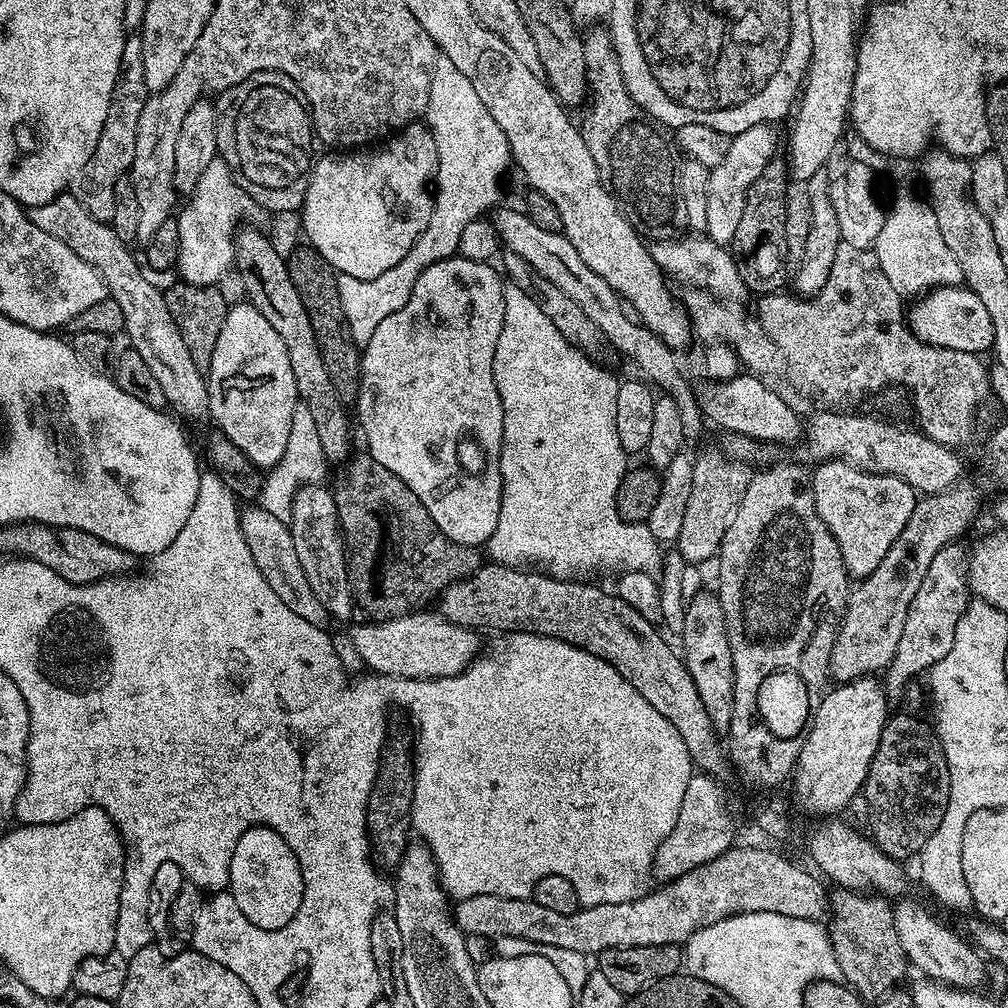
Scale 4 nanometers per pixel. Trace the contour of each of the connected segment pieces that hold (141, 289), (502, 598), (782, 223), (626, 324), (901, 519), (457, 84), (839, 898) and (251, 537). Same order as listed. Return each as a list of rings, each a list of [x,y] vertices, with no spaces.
[[[70,194],[55,196],[50,202],[31,209],[30,215],[34,226],[38,226],[38,230],[46,230],[46,234],[54,234],[54,238],[66,242],[66,246],[70,246],[70,250],[74,250],[74,254],[78,254],[78,258],[82,258],[82,262],[90,262],[90,266],[94,266],[98,270],[98,274],[104,279],[104,285],[108,287],[109,297],[114,302],[118,302],[118,306],[122,309],[123,335],[128,336],[129,342],[132,343],[129,344],[131,351],[142,354],[142,359],[146,361],[150,374],[154,374],[158,386],[162,386],[162,394],[166,394],[168,408],[185,421],[187,421],[186,419],[200,420],[203,416],[207,417],[209,415],[208,381],[205,373],[194,362],[194,358],[190,358],[190,349],[187,348],[186,342],[182,342],[182,334],[170,314],[170,306],[166,306],[162,288],[151,280],[153,277],[145,271],[141,261],[139,259],[136,261],[132,257],[130,250],[132,248],[118,238],[111,223],[94,218],[94,214],[90,214],[90,210],[86,210],[86,206],[82,206],[82,202],[78,202],[78,198],[74,198]]]
[[[495,562],[481,563],[477,572],[471,572],[466,579],[454,582],[440,593],[438,612],[450,622],[470,629],[493,628],[496,634],[549,636],[551,640],[561,640],[575,648],[585,648],[599,660],[605,660],[615,672],[622,674],[622,678],[626,678],[626,682],[630,682],[630,686],[634,686],[634,690],[638,690],[678,730],[678,734],[682,734],[693,765],[703,775],[721,778],[727,772],[731,773],[731,759],[716,728],[710,722],[710,714],[706,714],[702,694],[698,694],[698,686],[694,686],[694,678],[690,678],[690,670],[685,666],[681,653],[677,649],[675,652],[660,637],[661,629],[627,605],[620,596],[611,591],[603,592],[602,589],[595,588],[592,582],[581,582],[576,578],[555,580],[552,576],[532,571],[536,570],[521,570]]]
[[[773,158],[758,174],[754,186],[746,194],[746,206],[738,221],[738,231],[734,233],[730,245],[732,257],[736,259],[743,282],[754,294],[776,294],[784,283],[790,280],[790,265],[786,250],[786,198],[790,173],[783,159]]]
[[[497,207],[490,216],[491,224],[499,236],[499,243],[507,251],[518,254],[518,258],[522,258],[538,274],[542,274],[542,278],[554,282],[554,286],[558,286],[562,294],[567,294],[574,302],[578,302],[578,306],[582,306],[590,322],[594,322],[594,326],[602,330],[607,343],[611,347],[613,344],[622,355],[629,356],[663,395],[675,401],[682,413],[682,434],[685,441],[692,442],[698,439],[704,432],[706,417],[696,400],[694,388],[688,385],[688,380],[680,369],[680,360],[676,357],[679,356],[677,349],[666,346],[662,338],[658,338],[651,330],[633,319],[625,301],[612,289],[610,282],[594,274],[594,270],[590,270],[586,262],[582,262],[582,254],[574,250],[574,242],[570,242],[563,231],[542,230],[542,226],[537,226],[529,218],[527,211],[520,209],[519,212],[516,208],[504,207]]]
[[[845,460],[817,463],[810,475],[818,514],[830,534],[834,534],[838,550],[842,550],[842,562],[849,577],[863,578],[878,570],[878,562],[886,558],[886,550],[894,546],[906,522],[910,522],[918,492],[900,477],[864,472]]]
[[[443,54],[436,57],[426,124],[432,129],[434,146],[438,150],[432,213],[430,222],[426,222],[426,230],[422,230],[406,258],[402,258],[398,266],[390,266],[390,270],[378,274],[378,278],[359,280],[342,275],[336,277],[342,310],[357,346],[368,344],[378,325],[390,318],[390,314],[398,314],[398,310],[410,302],[410,290],[414,290],[414,282],[418,282],[418,274],[422,274],[426,266],[434,266],[434,262],[459,253],[460,239],[466,226],[501,203],[500,179],[508,164],[510,168],[513,163],[508,139],[506,134],[502,134],[502,126],[498,126],[498,122],[490,116],[490,110],[482,106],[482,98],[478,98],[470,78],[463,76],[454,62]]]
[[[837,887],[835,891],[830,896],[830,935],[843,983],[861,1000],[879,1001],[899,985],[896,983],[903,978],[906,969],[898,930],[894,930],[893,905],[887,904],[884,901],[887,899],[880,894],[865,894],[842,887]]]
[[[253,506],[241,514],[240,530],[244,538],[243,545],[250,550],[251,557],[269,583],[270,590],[297,614],[298,618],[303,618],[312,625],[325,627],[327,620],[330,620],[330,613],[310,589],[310,582],[307,581],[298,554],[295,553],[291,527],[280,518],[274,518],[274,514],[270,514],[265,508]]]

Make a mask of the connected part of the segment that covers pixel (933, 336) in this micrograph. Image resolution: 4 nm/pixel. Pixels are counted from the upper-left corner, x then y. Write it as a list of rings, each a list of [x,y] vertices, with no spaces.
[[[965,285],[934,288],[921,295],[908,312],[908,325],[925,344],[981,355],[991,351],[994,324],[978,294]]]

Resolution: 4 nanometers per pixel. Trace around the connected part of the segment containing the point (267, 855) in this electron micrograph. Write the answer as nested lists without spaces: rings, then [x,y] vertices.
[[[263,826],[246,830],[242,838],[238,838],[238,846],[234,846],[234,854],[230,858],[230,870],[228,871],[227,891],[231,892],[238,910],[254,922],[262,930],[278,930],[298,914],[298,906],[302,906],[302,870],[294,850],[281,838],[280,834],[272,828]]]

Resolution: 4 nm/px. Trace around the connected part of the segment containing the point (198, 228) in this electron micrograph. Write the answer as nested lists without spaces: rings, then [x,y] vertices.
[[[217,158],[206,166],[198,186],[187,197],[188,205],[179,209],[175,217],[180,227],[180,249],[175,267],[180,268],[179,279],[185,284],[219,285],[220,279],[234,268],[236,258],[236,219],[254,208],[252,200],[236,183],[230,166]]]

